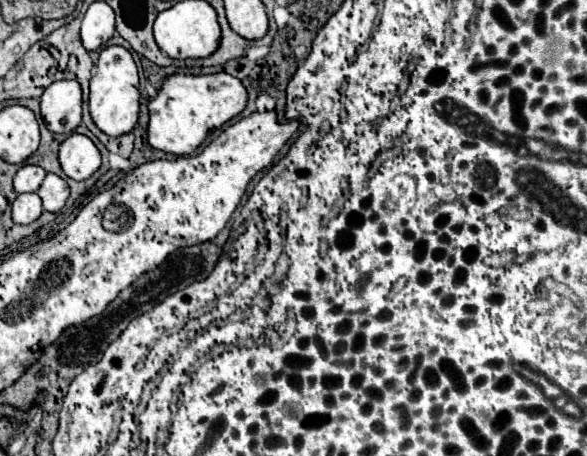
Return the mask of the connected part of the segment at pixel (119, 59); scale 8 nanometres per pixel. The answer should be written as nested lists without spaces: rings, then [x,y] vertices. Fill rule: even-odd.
[[[106,46],[96,62],[96,74],[90,80],[90,116],[94,124],[108,136],[132,132],[140,112],[138,70],[130,52],[122,46]]]

